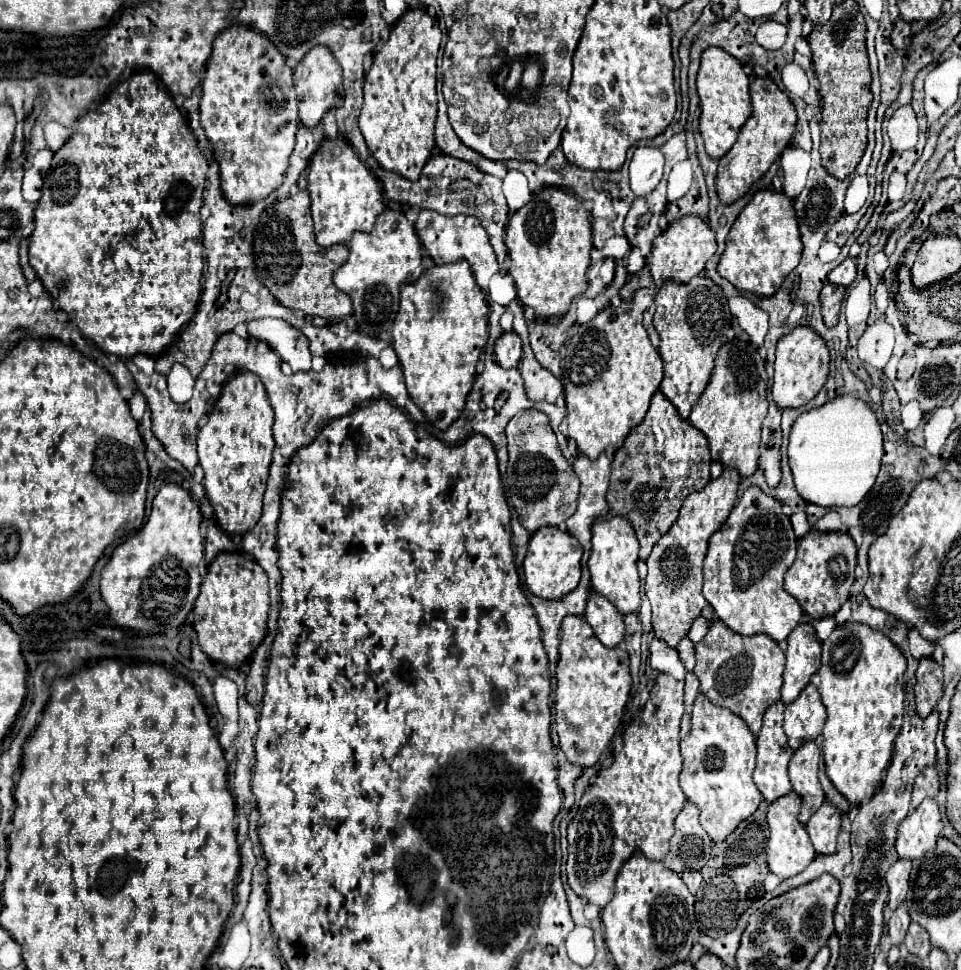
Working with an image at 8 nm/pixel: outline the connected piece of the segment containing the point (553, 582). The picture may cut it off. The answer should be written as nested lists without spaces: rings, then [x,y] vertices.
[[[558,527],[538,529],[528,543],[528,553],[524,559],[524,577],[530,593],[540,599],[560,599],[568,595],[580,583],[580,559],[582,549],[576,537],[560,531]]]

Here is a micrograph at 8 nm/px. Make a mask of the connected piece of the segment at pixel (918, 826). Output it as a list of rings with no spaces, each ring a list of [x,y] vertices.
[[[924,799],[904,821],[898,825],[898,835],[896,835],[896,851],[900,859],[920,859],[928,851],[936,847],[936,839],[942,833],[942,821],[940,821],[940,811],[936,799]]]

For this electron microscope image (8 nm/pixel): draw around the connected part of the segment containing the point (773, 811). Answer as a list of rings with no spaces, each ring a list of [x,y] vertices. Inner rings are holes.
[[[794,791],[776,799],[774,803],[770,803],[768,811],[766,811],[766,823],[768,823],[768,831],[770,831],[768,849],[766,849],[766,863],[768,863],[770,871],[782,879],[802,873],[806,869],[806,865],[816,857],[804,825],[796,819],[798,811],[800,811],[800,797]]]

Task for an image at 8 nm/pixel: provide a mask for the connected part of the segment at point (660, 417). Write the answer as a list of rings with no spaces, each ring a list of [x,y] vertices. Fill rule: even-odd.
[[[658,391],[652,397],[650,411],[612,461],[610,487],[606,493],[608,513],[628,517],[640,541],[640,559],[646,561],[656,541],[674,525],[684,499],[710,483],[710,449],[698,429],[682,419],[674,405]]]

